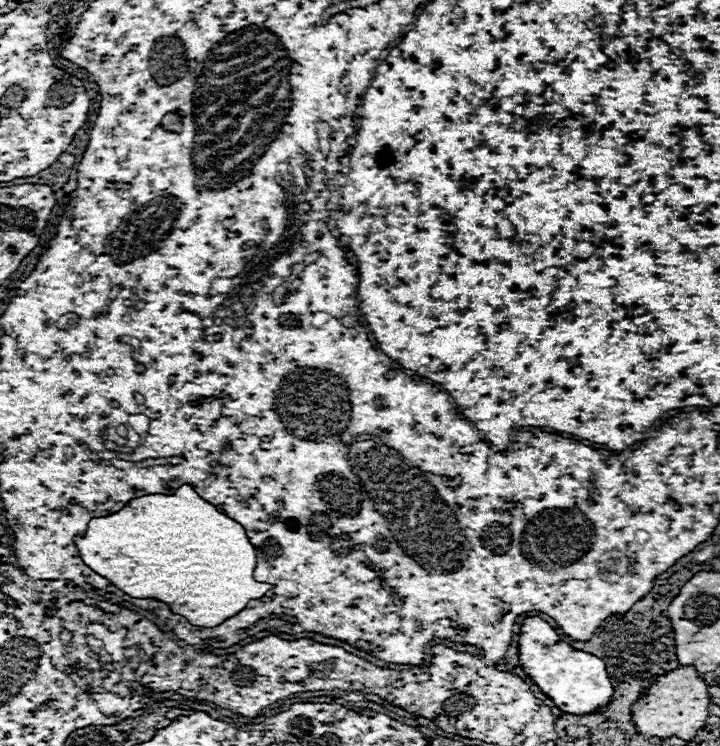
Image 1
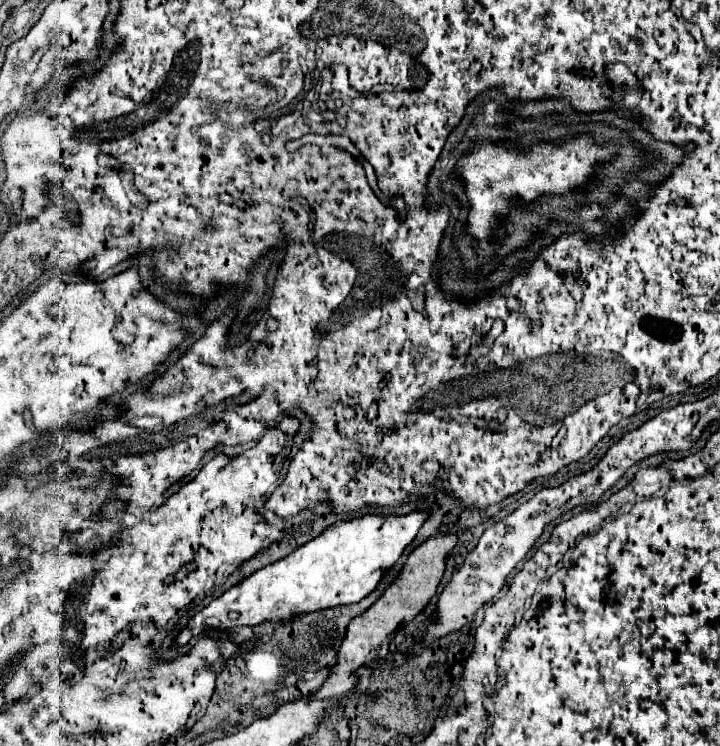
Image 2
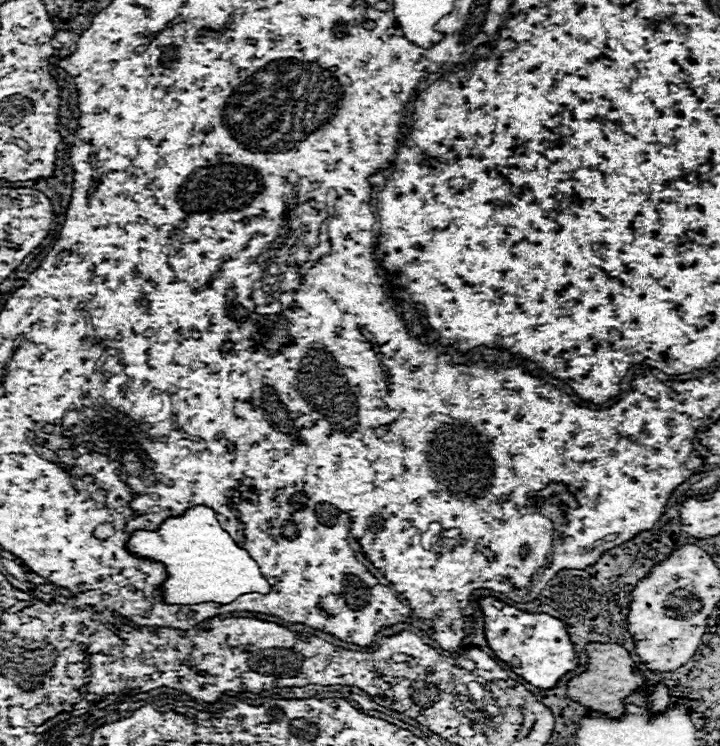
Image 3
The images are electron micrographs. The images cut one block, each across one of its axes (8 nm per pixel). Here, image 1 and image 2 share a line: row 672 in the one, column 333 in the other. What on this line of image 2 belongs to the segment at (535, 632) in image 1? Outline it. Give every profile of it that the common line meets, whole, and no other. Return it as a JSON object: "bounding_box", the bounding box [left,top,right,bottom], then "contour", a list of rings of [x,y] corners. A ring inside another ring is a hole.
{"bounding_box":[173,512,424,647],"contour":[[[424,512],[388,518],[368,514],[330,526],[318,538],[300,546],[290,556],[260,568],[240,584],[226,590],[220,598],[212,600],[194,618],[190,618],[188,628],[181,630],[173,647],[189,642],[193,636],[190,626],[230,630],[236,626],[258,626],[264,622],[286,624],[310,612],[360,602],[378,586],[386,570],[400,558],[402,550],[414,540],[424,520]]]}

